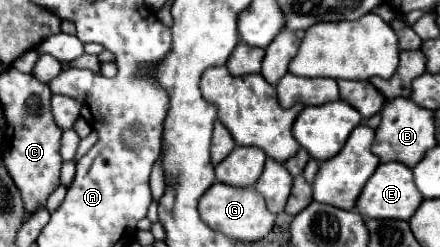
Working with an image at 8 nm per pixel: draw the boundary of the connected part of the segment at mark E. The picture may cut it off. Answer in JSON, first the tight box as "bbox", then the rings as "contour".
{"bbox":[357,162,423,220],"contour":[[[383,162],[377,166],[375,174],[369,178],[367,186],[363,188],[363,192],[357,200],[357,212],[363,218],[409,220],[421,202],[423,202],[423,194],[417,190],[417,186],[413,182],[411,168],[401,162]]]}

